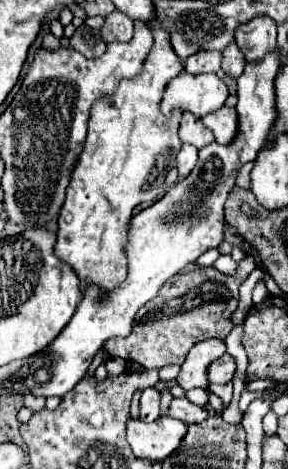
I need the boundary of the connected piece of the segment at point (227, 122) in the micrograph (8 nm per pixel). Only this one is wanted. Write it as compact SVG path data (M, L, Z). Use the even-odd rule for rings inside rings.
M222 107L214 113L208 113L202 123L214 133L218 143L228 143L228 139L232 139L232 131L236 131L236 109Z

